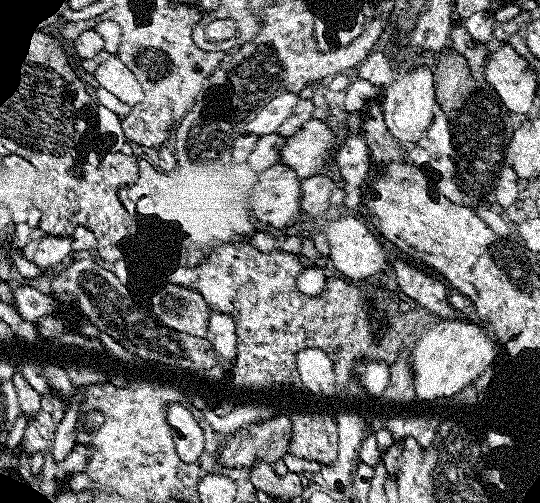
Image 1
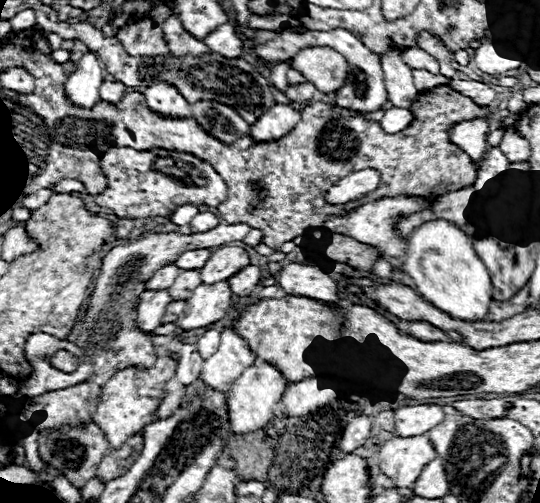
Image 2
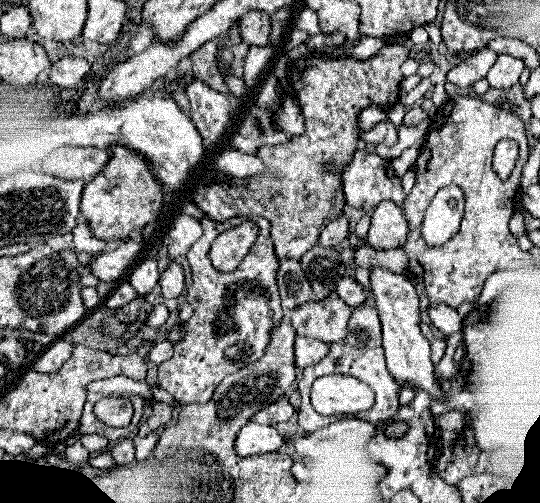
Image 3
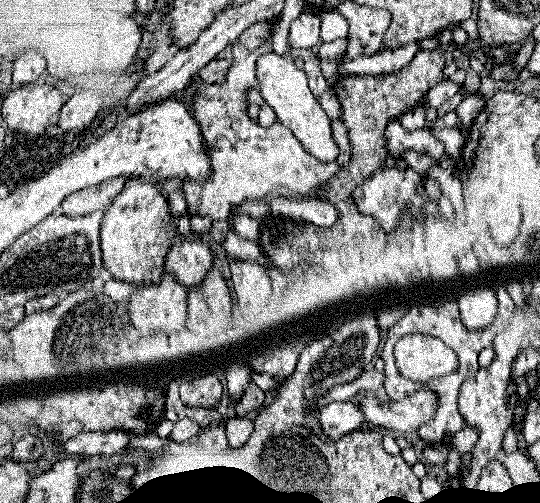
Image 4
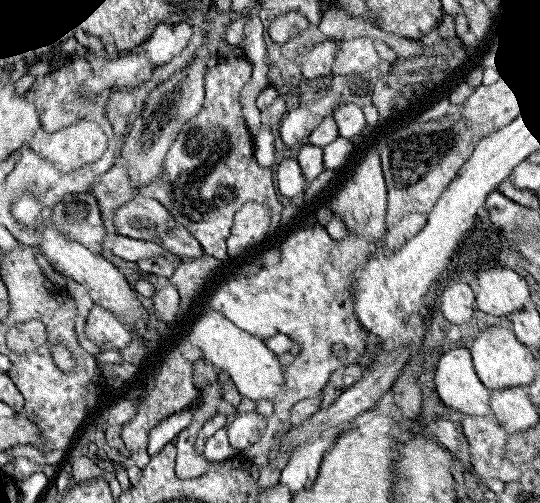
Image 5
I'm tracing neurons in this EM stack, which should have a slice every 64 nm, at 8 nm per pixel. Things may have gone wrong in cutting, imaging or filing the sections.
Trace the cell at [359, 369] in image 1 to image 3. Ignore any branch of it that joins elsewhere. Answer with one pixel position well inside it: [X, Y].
[231, 163]

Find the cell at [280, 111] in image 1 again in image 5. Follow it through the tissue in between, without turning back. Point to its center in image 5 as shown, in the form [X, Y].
[348, 119]

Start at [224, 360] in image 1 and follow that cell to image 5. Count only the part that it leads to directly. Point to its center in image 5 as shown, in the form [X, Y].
[166, 302]

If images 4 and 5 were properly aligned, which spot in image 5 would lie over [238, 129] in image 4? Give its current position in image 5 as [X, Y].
[310, 325]

